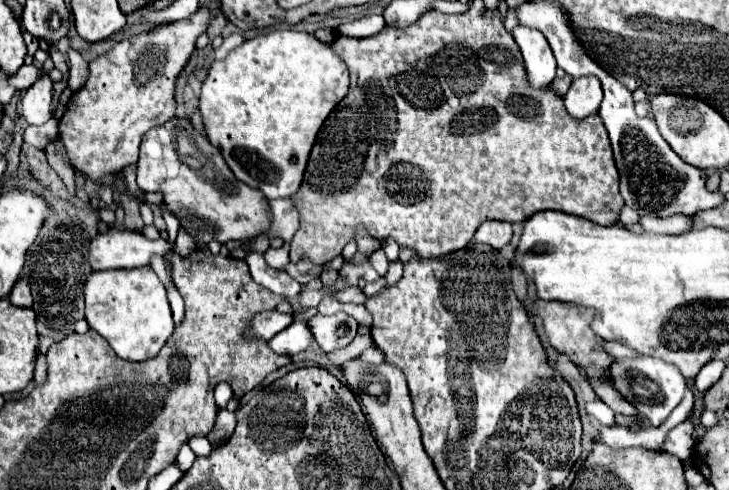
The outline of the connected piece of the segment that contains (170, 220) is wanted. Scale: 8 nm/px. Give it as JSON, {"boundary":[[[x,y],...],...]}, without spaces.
{"boundary":[[[162,209],[162,213],[164,213],[164,221],[166,221],[168,241],[174,246],[176,233],[178,233],[178,227],[180,227],[180,221],[178,221],[176,217],[172,217],[172,213],[168,213],[168,211],[164,211],[164,209]]]}

